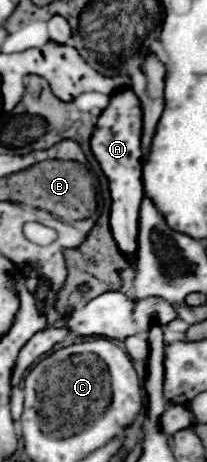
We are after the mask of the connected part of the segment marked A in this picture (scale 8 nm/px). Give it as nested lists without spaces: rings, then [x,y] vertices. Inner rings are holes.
[[[122,88],[110,96],[110,104],[100,114],[96,122],[96,130],[92,134],[92,152],[110,180],[110,194],[112,194],[110,228],[114,240],[118,242],[118,246],[126,256],[132,256],[136,252],[138,212],[140,212],[140,202],[144,198],[144,188],[142,188],[144,152],[142,152],[142,110],[136,94],[130,88]]]

